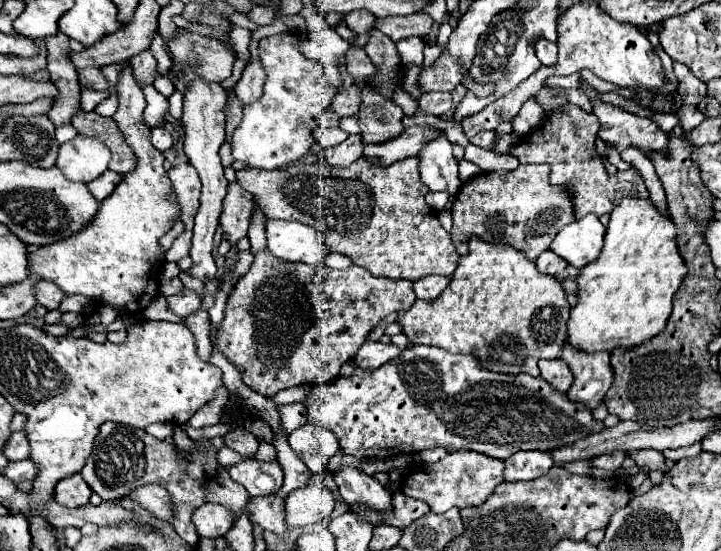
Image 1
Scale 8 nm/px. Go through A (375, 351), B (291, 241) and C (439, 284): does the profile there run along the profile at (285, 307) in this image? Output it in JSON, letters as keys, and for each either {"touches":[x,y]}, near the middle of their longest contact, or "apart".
{"A":{"touches":[358,350]},"B":{"touches":[290,261]},"C":{"touches":[413,290]}}

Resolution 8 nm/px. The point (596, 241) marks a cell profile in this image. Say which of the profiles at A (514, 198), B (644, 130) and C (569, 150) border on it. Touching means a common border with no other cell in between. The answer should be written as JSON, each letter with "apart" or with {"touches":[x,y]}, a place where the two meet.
{"A":{"touches":[559,231]},"B":"apart","C":{"touches":[586,214]}}

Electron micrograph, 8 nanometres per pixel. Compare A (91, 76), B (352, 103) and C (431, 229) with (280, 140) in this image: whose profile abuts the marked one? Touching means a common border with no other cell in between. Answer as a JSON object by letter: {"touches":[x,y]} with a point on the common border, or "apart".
{"A":"apart","B":{"touches":[332,109]},"C":{"touches":[262,168]}}

